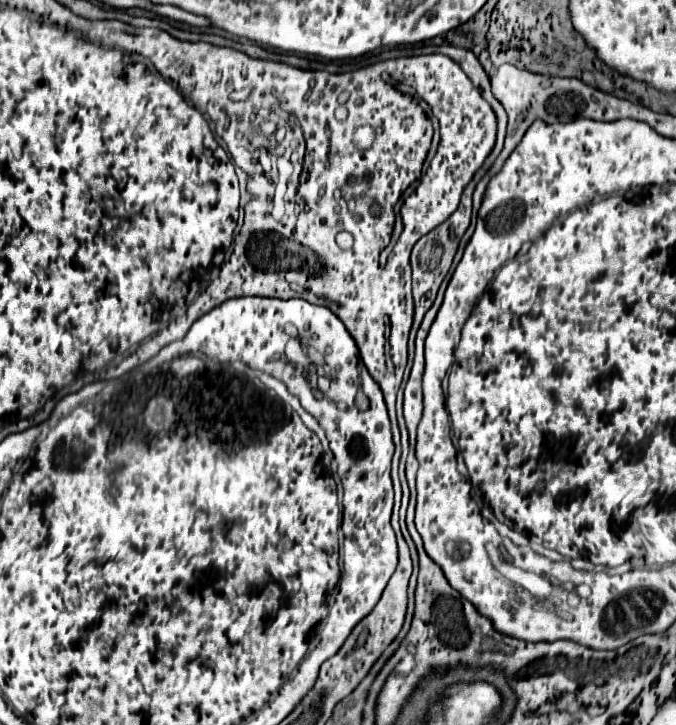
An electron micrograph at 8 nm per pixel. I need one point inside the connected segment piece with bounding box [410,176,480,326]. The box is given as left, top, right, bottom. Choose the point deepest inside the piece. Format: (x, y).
(431, 258)

